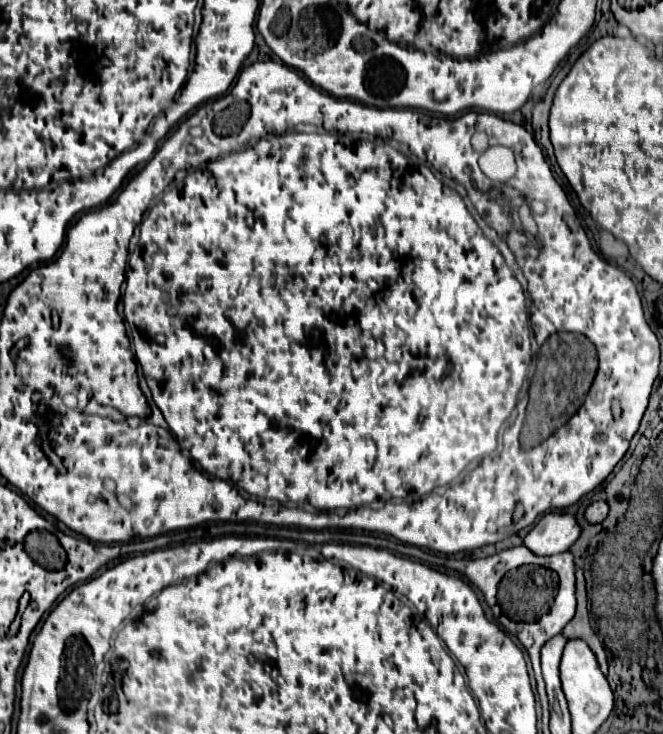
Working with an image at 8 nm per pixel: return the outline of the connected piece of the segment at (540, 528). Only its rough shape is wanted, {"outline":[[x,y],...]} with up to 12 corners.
{"outline":[[550,511],[526,535],[536,555],[568,551],[582,529],[572,513]]}

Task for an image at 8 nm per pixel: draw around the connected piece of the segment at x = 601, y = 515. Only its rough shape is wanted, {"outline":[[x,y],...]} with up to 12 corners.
{"outline":[[594,501],[586,509],[590,523],[602,523],[608,515],[606,501]]}

